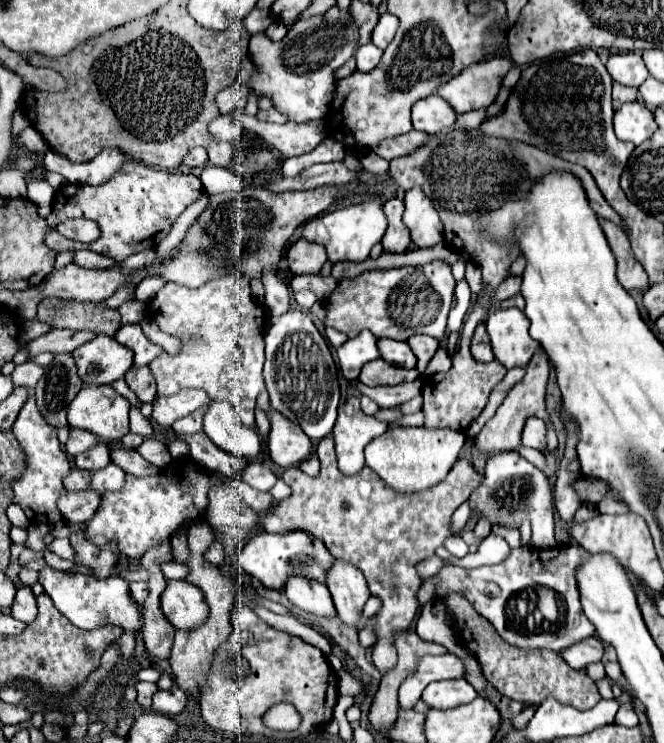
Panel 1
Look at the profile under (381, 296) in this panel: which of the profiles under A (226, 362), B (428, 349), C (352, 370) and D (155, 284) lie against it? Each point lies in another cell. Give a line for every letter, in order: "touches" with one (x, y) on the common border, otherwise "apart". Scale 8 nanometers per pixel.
A: apart
B: touches (432, 337)
C: touches (362, 330)
D: apart

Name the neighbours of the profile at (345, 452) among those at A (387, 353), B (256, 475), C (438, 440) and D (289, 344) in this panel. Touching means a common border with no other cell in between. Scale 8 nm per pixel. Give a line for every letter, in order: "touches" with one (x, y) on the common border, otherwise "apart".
A: apart
B: apart
C: touches (368, 443)
D: touches (335, 419)

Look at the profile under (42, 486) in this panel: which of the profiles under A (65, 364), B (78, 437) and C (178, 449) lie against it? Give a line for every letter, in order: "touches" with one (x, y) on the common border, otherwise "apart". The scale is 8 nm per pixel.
A: touches (41, 413)
B: touches (66, 453)
C: apart

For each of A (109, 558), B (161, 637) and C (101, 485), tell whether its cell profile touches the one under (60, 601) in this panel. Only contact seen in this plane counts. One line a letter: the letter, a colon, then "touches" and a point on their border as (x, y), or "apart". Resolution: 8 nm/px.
A: touches (101, 578)
B: touches (141, 619)
C: apart

